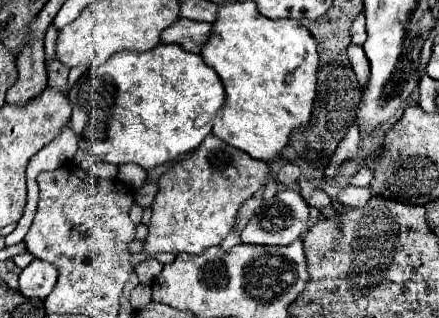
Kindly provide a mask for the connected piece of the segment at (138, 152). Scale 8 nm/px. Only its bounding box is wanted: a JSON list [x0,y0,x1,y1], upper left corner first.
[67,43,225,169]

